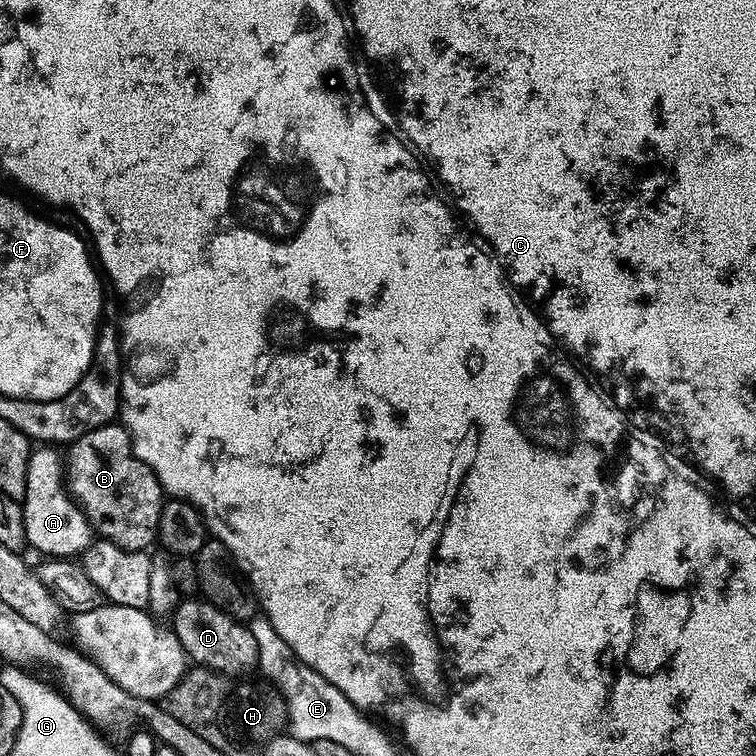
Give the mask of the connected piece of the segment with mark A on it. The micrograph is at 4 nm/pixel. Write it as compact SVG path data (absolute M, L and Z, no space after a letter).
M36 446L28 459L24 509L24 538L48 558L76 558L94 540L94 525L76 503L66 483L66 460L52 446Z

